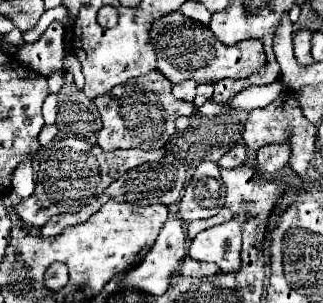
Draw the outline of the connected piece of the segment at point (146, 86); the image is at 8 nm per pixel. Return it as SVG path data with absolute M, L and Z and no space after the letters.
M157 70L149 72L149 74L143 74L139 78L135 78L133 82L127 82L123 86L115 86L111 88L107 94L103 96L97 96L91 100L91 106L83 106L83 108L89 108L89 126L85 132L81 132L81 136L89 136L95 134L93 142L97 146L101 146L103 150L117 150L117 148L143 148L143 150L157 150L157 148L163 148L167 138L175 132L175 120L179 116L189 116L193 114L195 110L195 104L193 102L185 102L185 100L177 100L173 94L171 94L171 82Z

